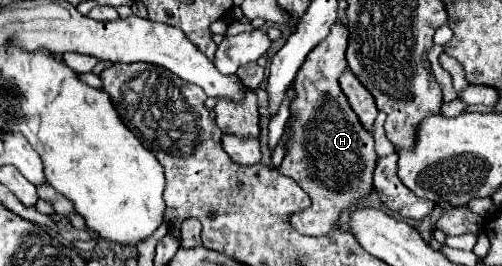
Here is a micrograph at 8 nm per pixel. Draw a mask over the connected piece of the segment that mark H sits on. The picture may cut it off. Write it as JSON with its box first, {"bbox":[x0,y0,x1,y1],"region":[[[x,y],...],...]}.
{"bbox":[279,21,377,235],"region":[[[339,21],[331,25],[329,35],[319,43],[305,59],[303,67],[299,69],[293,85],[297,91],[297,97],[291,103],[291,113],[295,115],[291,121],[293,131],[289,133],[289,151],[279,167],[279,171],[291,179],[311,197],[311,207],[305,211],[295,213],[291,217],[291,225],[295,231],[303,235],[327,235],[331,229],[337,227],[337,217],[341,211],[355,207],[357,199],[363,195],[369,195],[373,189],[373,169],[377,163],[377,153],[373,149],[373,137],[359,125],[359,119],[355,117],[353,109],[349,107],[341,87],[339,87],[339,77],[347,69],[345,63],[345,49],[347,49],[347,27]]]}

